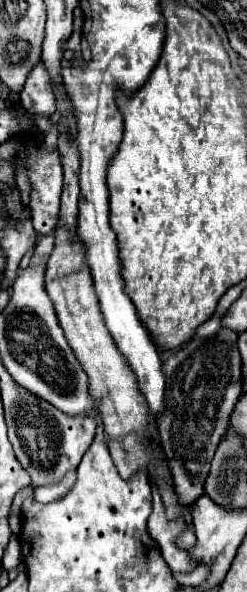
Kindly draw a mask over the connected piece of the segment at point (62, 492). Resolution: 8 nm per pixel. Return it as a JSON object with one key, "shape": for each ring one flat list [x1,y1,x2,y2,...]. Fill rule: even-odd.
{"shape":[[70,470,58,484,48,484,48,486,40,486,36,488,36,502,52,502,52,500,60,500,64,498,72,486,76,484,76,470]]}

